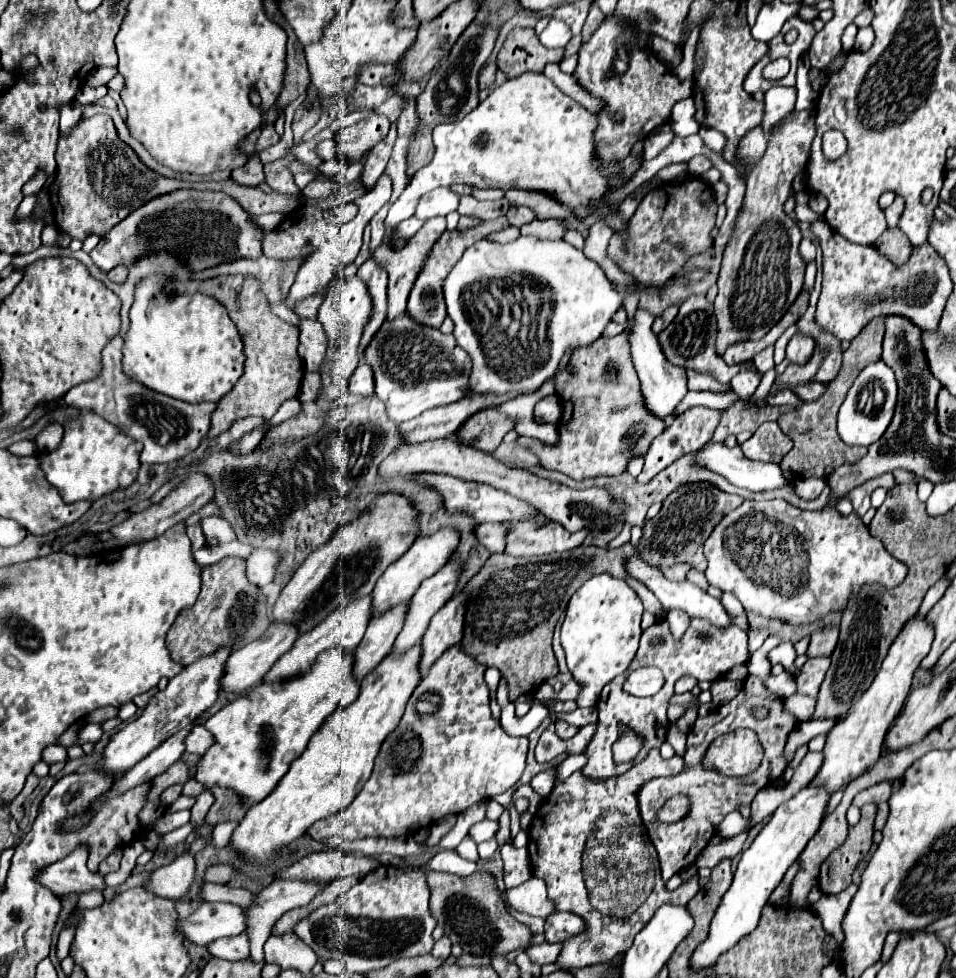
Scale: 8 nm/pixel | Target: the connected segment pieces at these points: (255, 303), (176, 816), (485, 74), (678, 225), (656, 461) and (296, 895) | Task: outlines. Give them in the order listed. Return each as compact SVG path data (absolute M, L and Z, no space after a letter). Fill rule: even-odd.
M219 276L203 282L187 282L185 286L167 286L167 292L171 294L191 294L201 292L207 296L213 296L219 300L235 326L239 328L243 342L245 342L245 374L235 384L235 388L217 404L217 410L211 416L211 430L207 438L217 438L219 434L227 432L235 420L247 418L247 416L261 416L269 420L283 400L289 400L297 396L299 384L301 384L301 360L297 354L299 346L299 330L291 324L285 324L281 318L277 318L269 306L265 296L257 290L257 284L251 278L243 276Z
M181 810L174 813L166 812L159 818L154 830L160 834L166 834L189 822L190 816L190 810Z
M487 62L487 66L483 68L483 72L481 72L481 90L483 88L489 88L491 84L493 84L493 80L495 80L495 72L497 72L497 66L493 64L493 62Z
M693 178L689 184L683 186L665 184L663 188L649 192L641 200L637 212L629 220L627 244L621 242L619 236L611 238L609 256L619 268L633 274L641 284L665 284L673 274L677 274L683 268L683 264L691 256L707 252L713 246L709 232L715 226L715 212L717 226L721 226L727 212L725 204L721 204L717 210L711 190L703 180ZM705 198L709 202L707 208L703 206ZM675 244L683 244L685 250L677 250Z
M695 406L695 408L689 408L685 414L677 416L675 422L665 428L651 444L649 452L645 454L645 466L643 466L643 472L637 476L637 482L645 484L649 482L655 474L659 474L663 468L667 468L669 464L673 464L675 460L679 460L681 456L689 454L689 452L695 452L695 450L701 450L713 436L717 424L719 424L719 418L721 414L717 410L709 410L709 408L703 408L703 406Z
M273 880L273 884L269 884L267 888L263 888L261 892L255 894L253 904L249 908L245 908L245 916L247 916L245 932L247 932L247 938L249 938L250 958L253 962L263 960L263 944L271 936L273 924L287 910L309 904L313 900L313 896L319 894L321 890L323 890L323 884L309 884L309 882L299 882L299 880Z

